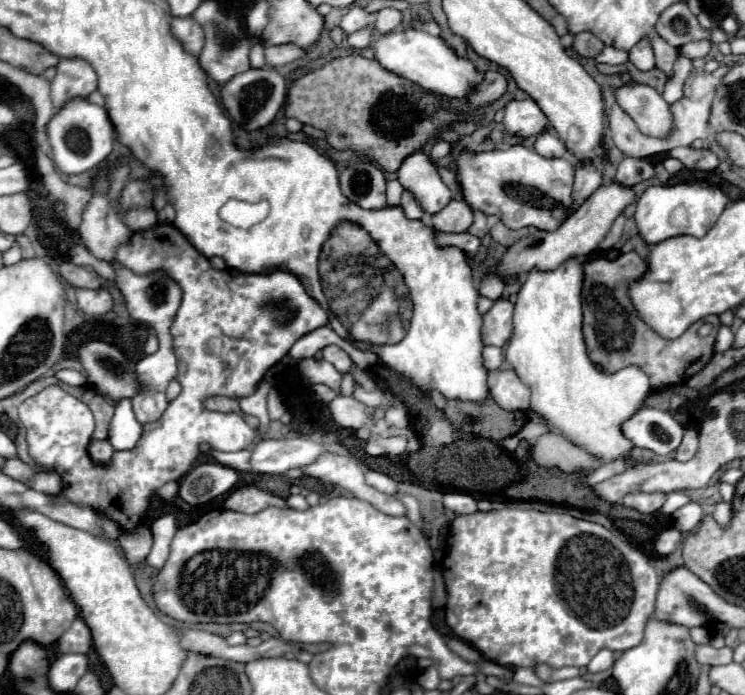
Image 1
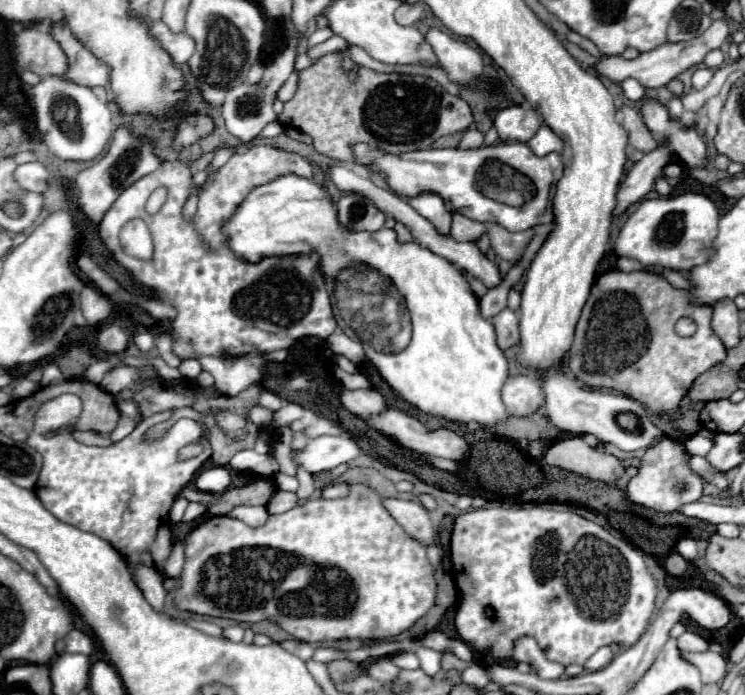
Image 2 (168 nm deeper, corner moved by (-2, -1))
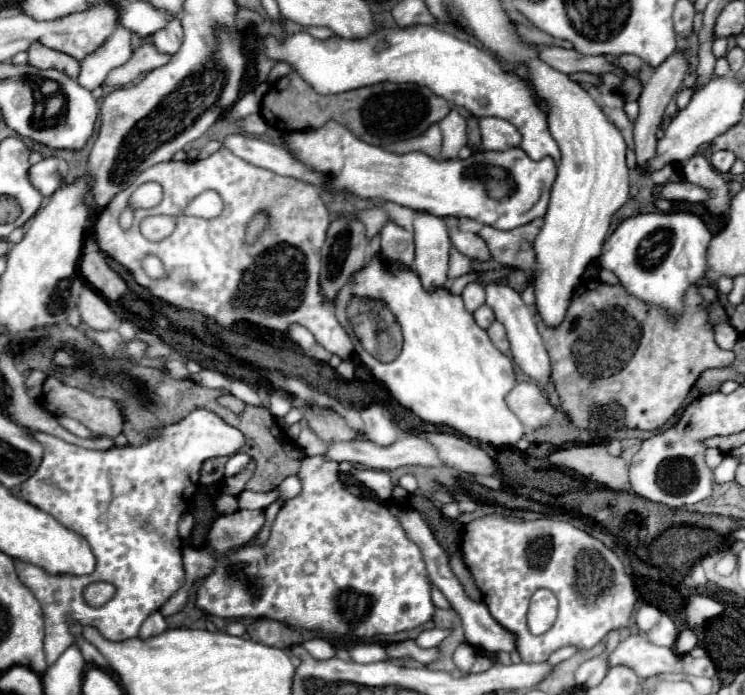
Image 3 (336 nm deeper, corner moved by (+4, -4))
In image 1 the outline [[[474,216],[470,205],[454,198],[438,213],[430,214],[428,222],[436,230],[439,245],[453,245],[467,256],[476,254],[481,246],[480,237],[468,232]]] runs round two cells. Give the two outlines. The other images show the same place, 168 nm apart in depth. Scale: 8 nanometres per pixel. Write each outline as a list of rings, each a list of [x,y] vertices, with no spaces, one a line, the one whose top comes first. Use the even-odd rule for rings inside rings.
[[[454,198],[444,206],[444,209],[430,214],[428,222],[436,231],[459,234],[468,232],[473,220],[471,206],[466,205],[463,199]]]
[[[436,231],[436,238],[439,245],[453,245],[464,251],[467,256],[476,254],[481,246],[480,237],[471,234],[471,232],[456,234]]]

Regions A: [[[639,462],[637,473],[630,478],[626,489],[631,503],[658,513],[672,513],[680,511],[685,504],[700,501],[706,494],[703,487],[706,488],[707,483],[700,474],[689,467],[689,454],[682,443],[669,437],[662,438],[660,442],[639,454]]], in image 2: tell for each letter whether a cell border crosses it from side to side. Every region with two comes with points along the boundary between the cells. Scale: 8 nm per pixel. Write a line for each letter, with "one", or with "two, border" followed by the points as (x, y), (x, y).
A: one

